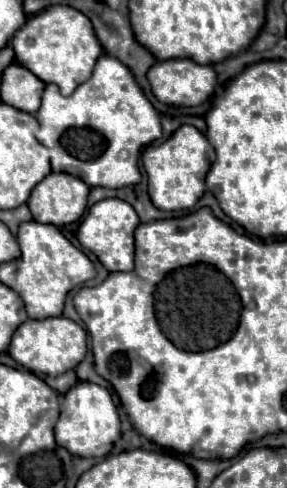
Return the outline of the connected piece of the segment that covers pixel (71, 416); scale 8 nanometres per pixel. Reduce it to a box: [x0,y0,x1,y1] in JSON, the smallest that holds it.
[55,382,121,458]

